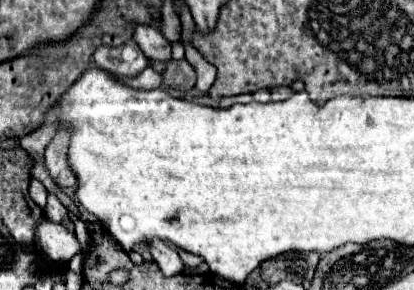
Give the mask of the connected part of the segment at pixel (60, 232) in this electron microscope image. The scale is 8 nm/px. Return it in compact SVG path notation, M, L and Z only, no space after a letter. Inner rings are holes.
M45 216L37 222L35 233L37 233L35 245L51 261L69 263L73 255L81 253L81 247L79 247L75 233L69 231L67 227L63 227L61 223L49 221Z

